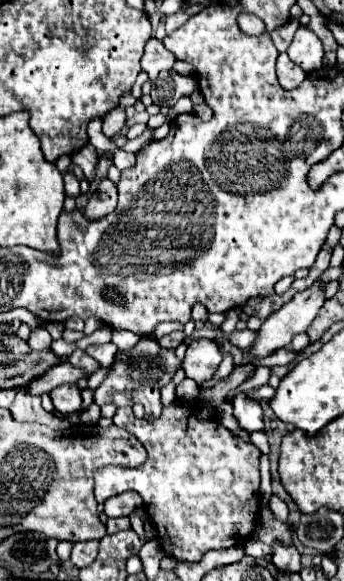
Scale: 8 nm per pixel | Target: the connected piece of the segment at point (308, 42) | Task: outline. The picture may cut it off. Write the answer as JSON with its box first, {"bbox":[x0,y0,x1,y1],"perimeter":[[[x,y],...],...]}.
{"bbox":[287,26,323,72],"perimeter":[[[299,26],[299,30],[295,32],[295,38],[293,38],[287,54],[305,72],[313,72],[313,70],[319,70],[323,66],[321,40],[305,26]]]}

